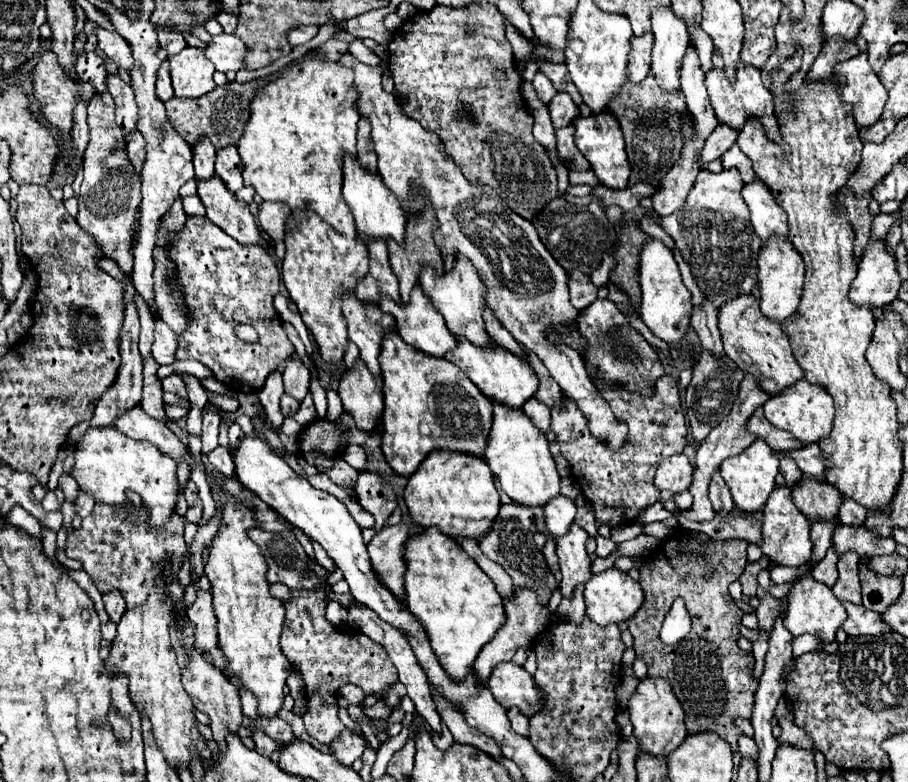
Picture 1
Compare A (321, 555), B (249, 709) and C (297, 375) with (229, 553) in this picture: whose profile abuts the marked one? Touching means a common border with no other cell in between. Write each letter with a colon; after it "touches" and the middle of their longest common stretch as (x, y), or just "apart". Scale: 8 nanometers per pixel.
A: apart
B: touches (254, 698)
C: apart

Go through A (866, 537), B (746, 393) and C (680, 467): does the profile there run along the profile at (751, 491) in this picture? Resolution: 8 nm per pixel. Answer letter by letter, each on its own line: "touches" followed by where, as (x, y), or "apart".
A: apart
B: touches (737, 454)
C: apart

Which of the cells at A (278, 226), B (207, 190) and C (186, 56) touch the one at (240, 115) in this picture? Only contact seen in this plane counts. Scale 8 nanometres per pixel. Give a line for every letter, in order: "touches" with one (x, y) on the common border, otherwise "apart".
A: apart
B: apart
C: touches (196, 97)

